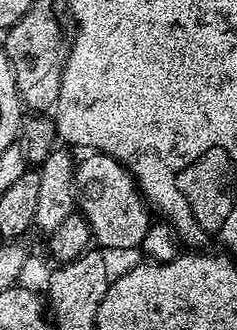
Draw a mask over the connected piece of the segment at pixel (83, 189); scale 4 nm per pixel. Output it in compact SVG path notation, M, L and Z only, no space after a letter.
M87 153L75 164L75 201L78 214L87 220L92 240L100 248L112 247L115 251L131 251L142 248L153 222L139 187L125 167L113 157Z

